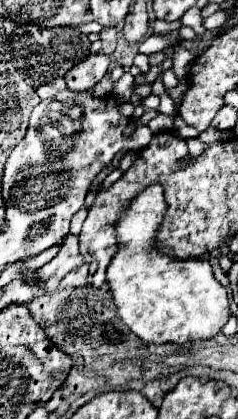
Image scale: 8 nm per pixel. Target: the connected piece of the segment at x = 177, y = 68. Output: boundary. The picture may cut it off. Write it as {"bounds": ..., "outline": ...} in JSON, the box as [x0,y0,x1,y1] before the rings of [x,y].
{"bounds":[173,50,195,80],"outline":[[[175,50],[173,54],[173,72],[179,80],[183,80],[189,74],[189,66],[195,60],[195,56],[189,50]]]}

